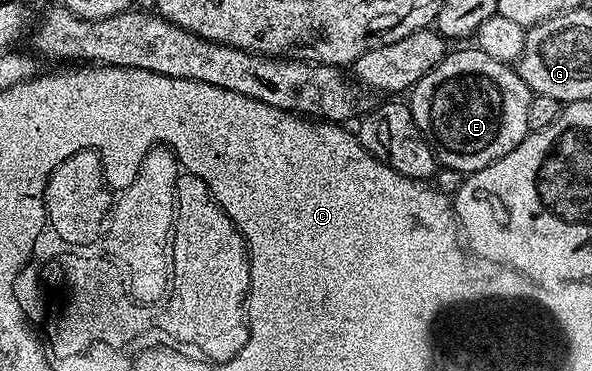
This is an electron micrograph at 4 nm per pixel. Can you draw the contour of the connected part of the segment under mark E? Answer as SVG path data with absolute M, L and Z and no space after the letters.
M478 47L446 55L436 68L416 80L409 107L444 169L480 172L505 158L529 135L531 89L510 63L491 58Z

